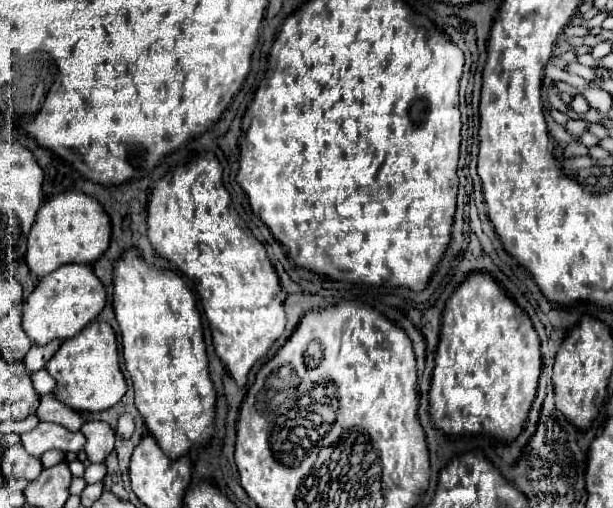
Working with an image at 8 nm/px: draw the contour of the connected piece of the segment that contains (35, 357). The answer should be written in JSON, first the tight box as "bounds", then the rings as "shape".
{"bounds":[24,343,60,373],"shape":[[[48,343],[46,347],[36,347],[32,345],[28,355],[24,357],[24,367],[28,373],[34,373],[34,371],[40,371],[44,369],[46,361],[50,359],[50,355],[54,355],[54,351],[60,347],[60,343]]]}

